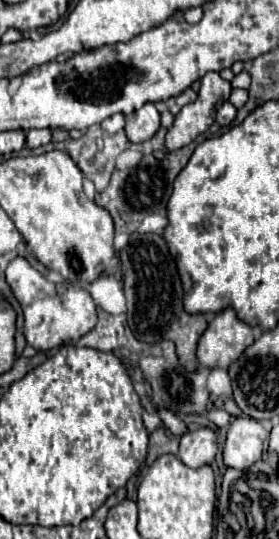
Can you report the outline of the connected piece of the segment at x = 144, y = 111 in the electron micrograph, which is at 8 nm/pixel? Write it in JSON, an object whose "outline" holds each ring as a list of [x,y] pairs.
{"outline":[[[144,104],[134,114],[126,116],[126,136],[130,142],[146,142],[160,128],[160,114],[154,104]]]}

